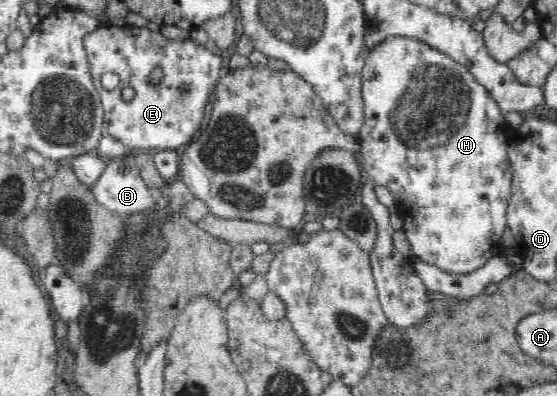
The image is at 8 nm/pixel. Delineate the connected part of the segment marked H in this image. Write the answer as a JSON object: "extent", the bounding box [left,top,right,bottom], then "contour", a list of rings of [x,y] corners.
{"extent":[358,38,513,274],"contour":[[[390,38],[377,45],[365,59],[363,67],[362,95],[364,102],[364,123],[360,128],[358,140],[361,147],[358,159],[361,169],[366,171],[374,185],[384,187],[390,191],[394,206],[399,210],[396,216],[397,227],[402,229],[412,246],[416,259],[434,265],[448,274],[469,274],[480,269],[503,250],[502,233],[507,225],[508,200],[511,195],[513,167],[509,161],[508,135],[511,128],[508,126],[498,104],[490,98],[486,88],[478,84],[472,74],[460,66],[452,58],[436,51],[428,45],[406,38]]]}

